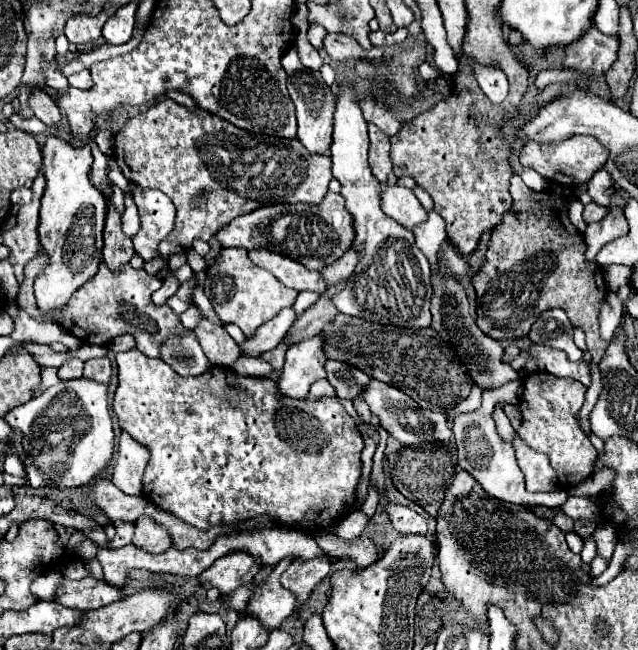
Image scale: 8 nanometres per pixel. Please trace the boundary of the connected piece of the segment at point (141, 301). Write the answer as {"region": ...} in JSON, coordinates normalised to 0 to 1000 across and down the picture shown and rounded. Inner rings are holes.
{"region":[[[157,405],[157,417],[141,429],[141,435],[132,435],[116,451],[103,475],[85,488],[85,497],[91,497],[100,509],[113,509],[113,515],[129,528],[150,531],[166,531],[179,518],[204,512],[216,528],[213,537],[219,537],[232,549],[251,552],[254,528],[270,515],[292,515],[295,506],[282,497],[282,491],[263,469],[238,469],[238,451],[248,442],[254,442],[251,429],[232,423],[226,414],[207,414],[204,408],[194,408],[191,417],[179,423],[163,405]],[[125,506],[132,506],[138,518],[125,518]]]}

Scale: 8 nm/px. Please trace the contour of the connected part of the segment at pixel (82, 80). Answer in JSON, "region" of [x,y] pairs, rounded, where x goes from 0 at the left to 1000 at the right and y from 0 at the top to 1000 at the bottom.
{"region":[[[133,108],[133,117],[107,118],[108,131],[122,137],[136,138],[144,134],[146,123],[139,108]]]}

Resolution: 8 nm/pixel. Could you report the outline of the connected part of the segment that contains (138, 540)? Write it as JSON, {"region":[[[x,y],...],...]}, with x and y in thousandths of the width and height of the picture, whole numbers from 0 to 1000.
{"region":[[[219,795],[213,802],[213,817],[210,817],[207,835],[213,842],[223,842],[226,848],[254,851],[266,842],[266,826],[263,826],[263,817],[254,808],[248,808],[245,802],[238,802],[232,795]]]}

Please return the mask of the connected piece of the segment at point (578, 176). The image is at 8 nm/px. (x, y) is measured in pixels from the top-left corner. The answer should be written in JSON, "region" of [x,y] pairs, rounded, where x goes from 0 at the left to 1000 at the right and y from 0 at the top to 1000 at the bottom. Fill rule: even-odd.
{"region":[[[900,208],[875,220],[824,220],[815,232],[818,257],[831,257],[843,263],[853,275],[893,288],[918,282],[937,260],[947,257],[950,245],[953,245],[953,232],[925,208]]]}

